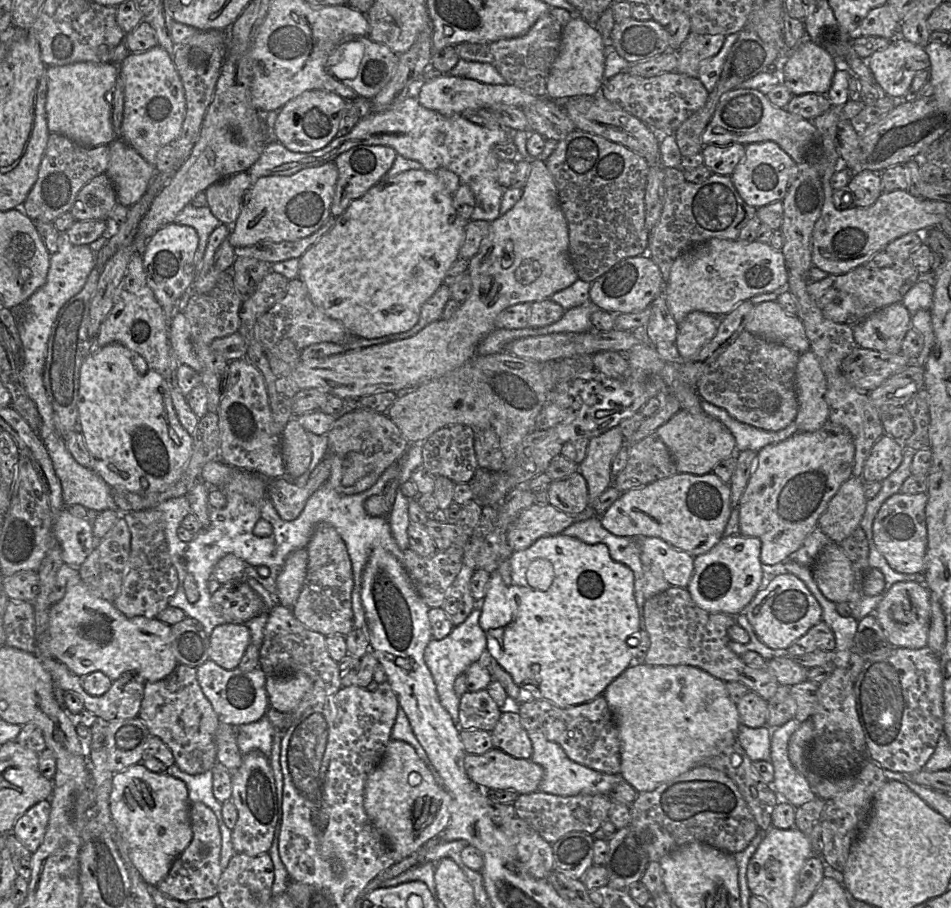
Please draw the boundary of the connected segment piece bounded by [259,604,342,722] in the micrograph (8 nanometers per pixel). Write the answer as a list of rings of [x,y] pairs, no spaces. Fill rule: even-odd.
[[[277,604],[268,611],[259,657],[260,668],[267,676],[304,673],[310,678],[312,688],[291,712],[292,722],[298,719],[305,710],[323,702],[342,688],[339,664],[328,653],[326,637],[305,627],[294,617],[290,608],[281,604]]]

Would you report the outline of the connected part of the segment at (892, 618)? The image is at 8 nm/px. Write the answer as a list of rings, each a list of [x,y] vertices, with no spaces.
[[[913,581],[894,583],[878,604],[874,615],[894,647],[920,649],[927,646],[931,623],[930,591]]]

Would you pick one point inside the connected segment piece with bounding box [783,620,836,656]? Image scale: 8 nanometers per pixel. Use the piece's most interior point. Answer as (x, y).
(820, 637)

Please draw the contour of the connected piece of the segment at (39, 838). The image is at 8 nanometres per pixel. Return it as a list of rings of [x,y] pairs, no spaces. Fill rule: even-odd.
[[[45,799],[22,814],[14,824],[12,832],[32,853],[42,844],[51,810],[50,799]]]

